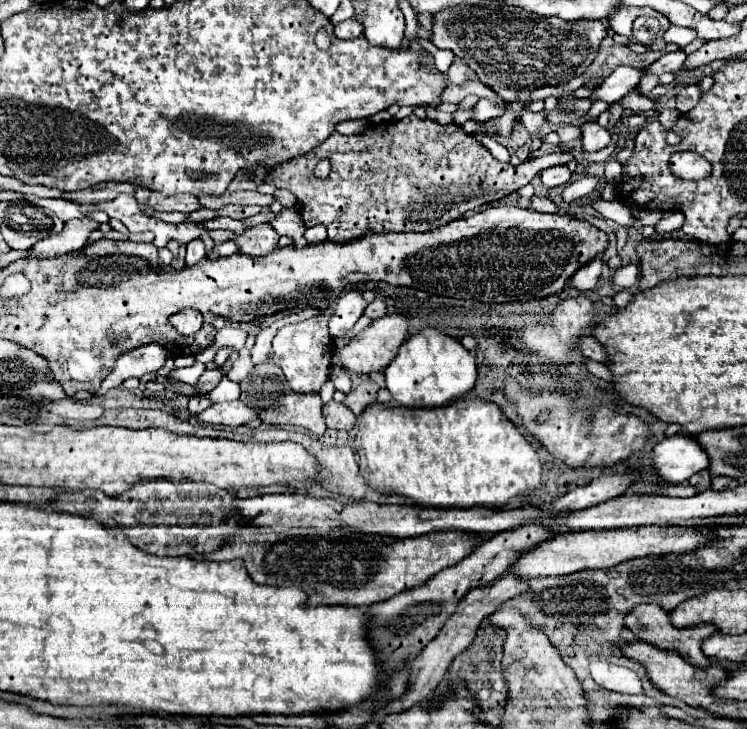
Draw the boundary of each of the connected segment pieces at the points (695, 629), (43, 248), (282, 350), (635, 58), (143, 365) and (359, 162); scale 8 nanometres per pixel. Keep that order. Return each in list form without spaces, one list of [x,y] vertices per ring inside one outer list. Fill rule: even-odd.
[[[638,604],[638,606],[634,606],[634,608],[626,614],[626,620],[624,620],[624,622],[626,622],[626,628],[630,628],[638,640],[644,640],[644,642],[648,642],[648,644],[652,644],[652,646],[658,646],[658,648],[676,650],[684,660],[688,660],[690,664],[694,664],[694,666],[698,666],[698,668],[706,668],[706,666],[712,664],[712,662],[702,654],[702,648],[700,648],[700,644],[702,644],[702,640],[704,640],[706,636],[718,632],[718,630],[716,630],[714,626],[710,626],[710,624],[696,624],[696,626],[680,628],[680,630],[678,630],[678,628],[674,628],[674,626],[670,624],[668,612],[662,610],[662,608],[656,606],[656,604]]]
[[[90,218],[70,220],[60,234],[52,234],[38,242],[34,248],[30,248],[30,258],[56,258],[62,254],[70,254],[82,248],[88,242],[90,232],[94,232],[98,226],[100,224]]]
[[[318,314],[298,324],[284,326],[272,340],[274,362],[284,370],[284,376],[294,392],[318,392],[320,386],[328,380],[330,360],[334,352],[334,342],[328,332],[330,314]]]
[[[610,36],[602,40],[600,50],[596,60],[592,62],[592,66],[588,66],[586,76],[590,76],[590,82],[586,84],[586,88],[594,88],[596,84],[600,84],[608,74],[612,74],[620,64],[654,64],[658,58],[662,58],[664,52],[644,52],[644,54],[636,54],[632,52],[628,46],[620,46],[616,44]]]
[[[146,344],[146,346],[140,346],[136,350],[130,350],[130,352],[122,354],[118,358],[116,368],[112,370],[112,374],[104,378],[104,382],[102,382],[100,390],[96,392],[96,396],[102,396],[102,394],[106,394],[112,388],[122,386],[122,382],[126,378],[132,378],[132,376],[140,378],[144,374],[158,372],[166,364],[168,356],[170,354],[158,344]]]
[[[410,114],[398,122],[394,120],[368,126],[362,134],[356,136],[342,136],[332,132],[328,140],[314,148],[310,154],[274,168],[266,176],[266,182],[276,188],[286,188],[298,198],[306,226],[324,224],[328,228],[328,240],[350,242],[352,238],[360,238],[366,232],[428,232],[432,228],[446,226],[476,206],[496,202],[520,190],[534,178],[534,174],[540,174],[542,170],[556,164],[568,164],[570,160],[574,160],[574,154],[558,152],[522,162],[518,166],[510,162],[504,164],[498,162],[474,136],[466,134],[460,126],[440,126],[434,120]],[[322,158],[330,160],[330,174],[324,180],[314,176],[314,168]]]

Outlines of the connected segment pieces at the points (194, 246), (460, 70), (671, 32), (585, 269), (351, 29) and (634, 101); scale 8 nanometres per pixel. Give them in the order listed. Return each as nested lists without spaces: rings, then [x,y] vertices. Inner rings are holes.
[[[198,240],[198,242],[190,242],[188,244],[188,252],[186,252],[186,264],[196,264],[198,260],[202,260],[206,256],[204,252],[204,242]]]
[[[456,58],[448,70],[448,80],[452,84],[462,84],[466,80],[476,80],[476,74],[470,68],[466,68],[466,64],[460,58]]]
[[[670,26],[663,37],[665,42],[674,43],[680,48],[683,48],[696,38],[697,34],[694,32],[694,30],[677,26]]]
[[[594,258],[590,264],[582,266],[570,280],[570,286],[578,292],[584,292],[584,290],[594,290],[596,282],[598,282],[598,276],[600,276],[600,270],[602,270],[602,260],[600,258]]]
[[[350,18],[350,20],[344,20],[344,22],[334,26],[334,34],[338,38],[342,38],[342,40],[358,38],[362,34],[362,30],[364,30],[364,26],[362,26],[362,22],[358,18]]]
[[[634,91],[628,93],[619,103],[624,109],[630,109],[634,113],[654,109],[655,104],[648,97],[637,94]]]

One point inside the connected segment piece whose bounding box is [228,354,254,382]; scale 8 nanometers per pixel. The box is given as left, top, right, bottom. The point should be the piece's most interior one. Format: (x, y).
(242, 366)

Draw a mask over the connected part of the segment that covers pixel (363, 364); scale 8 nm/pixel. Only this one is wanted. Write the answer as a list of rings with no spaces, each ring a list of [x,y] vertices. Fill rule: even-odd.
[[[386,314],[378,320],[374,320],[370,326],[366,326],[346,348],[338,350],[334,356],[340,360],[340,364],[354,372],[354,374],[370,374],[370,372],[380,372],[388,366],[388,362],[392,362],[398,354],[398,348],[402,346],[402,342],[408,338],[408,320],[402,314]]]

